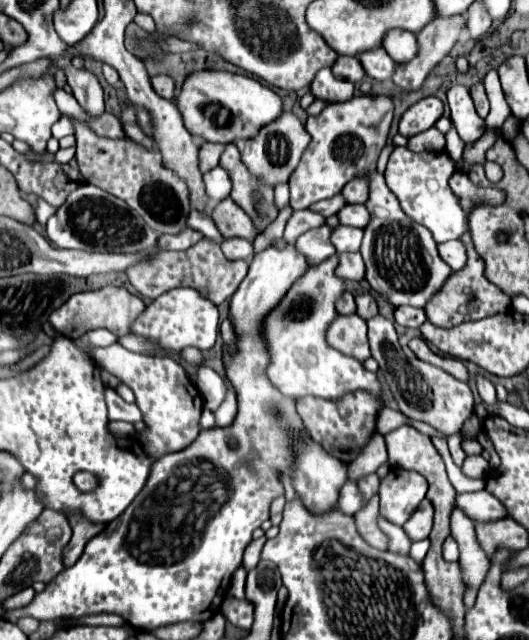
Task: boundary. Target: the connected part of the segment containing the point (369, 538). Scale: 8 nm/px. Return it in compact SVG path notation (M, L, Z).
M378 495L372 497L372 501L368 501L356 515L356 527L360 531L360 535L364 537L364 541L376 549L388 549L388 537L378 529L376 525L376 517L378 517Z

